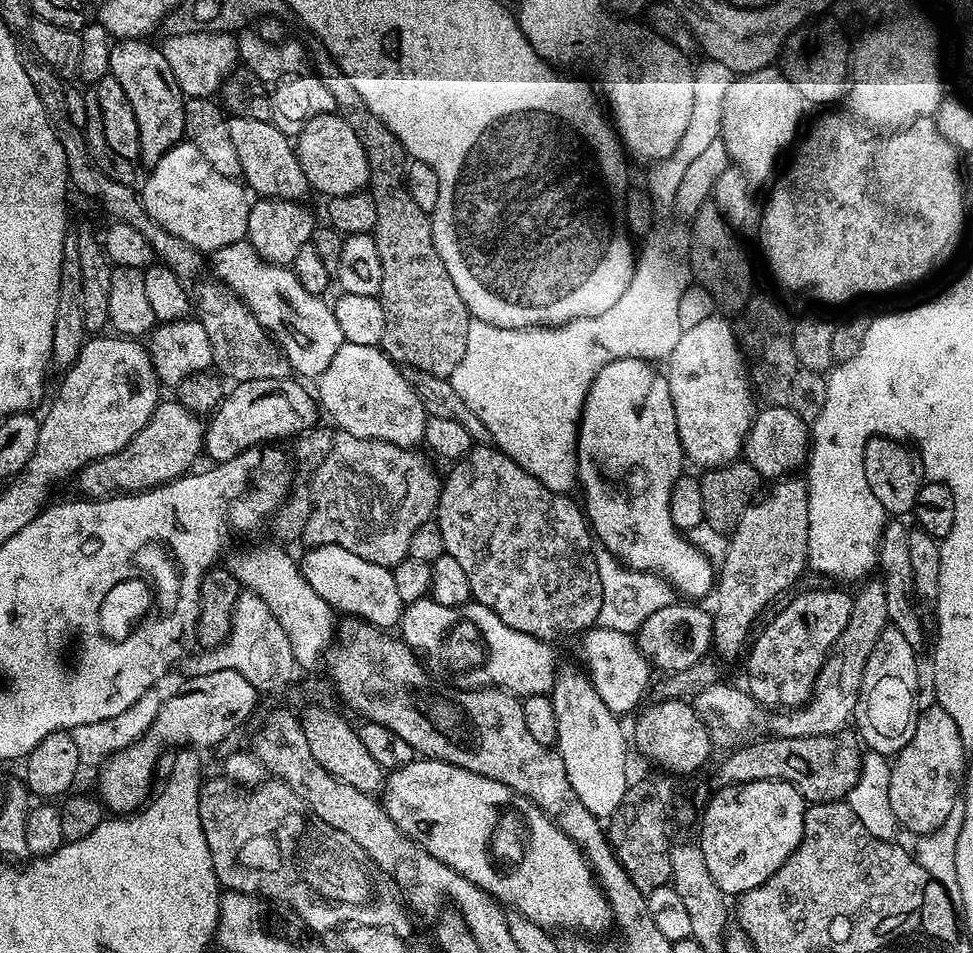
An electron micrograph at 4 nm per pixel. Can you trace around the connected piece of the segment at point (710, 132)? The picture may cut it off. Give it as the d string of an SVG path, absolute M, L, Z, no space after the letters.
M705 59L704 64L696 64L692 77L694 78L694 110L690 113L690 126L686 128L686 134L682 136L682 142L670 154L670 158L661 160L649 167L647 191L657 205L675 205L678 186L686 178L686 169L690 167L690 162L694 158L704 156L710 142L721 139L722 132L722 110L725 105L726 94L729 93L730 86L734 79L734 73L730 66L722 66L722 62Z

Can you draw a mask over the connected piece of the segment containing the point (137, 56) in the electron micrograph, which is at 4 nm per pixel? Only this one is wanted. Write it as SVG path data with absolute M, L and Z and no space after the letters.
M147 39L116 40L110 47L110 75L118 78L126 98L130 98L130 107L134 110L134 122L138 124L138 142L140 143L139 163L151 166L158 163L162 154L166 154L176 144L185 139L184 135L184 91L170 70L163 51L156 48Z

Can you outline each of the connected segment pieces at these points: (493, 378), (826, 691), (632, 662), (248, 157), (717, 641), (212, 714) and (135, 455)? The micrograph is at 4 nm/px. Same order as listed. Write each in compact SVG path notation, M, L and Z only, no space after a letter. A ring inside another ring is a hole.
M687 235L656 236L644 249L639 249L636 258L636 269L630 278L630 286L626 286L626 290L622 290L622 298L618 298L618 302L614 302L614 306L610 306L610 310L606 310L594 318L578 318L565 324L537 326L535 328L499 328L490 322L482 322L472 318L470 319L470 334L466 334L466 354L462 354L462 362L458 362L458 366L454 366L454 374L450 378L454 391L478 416L479 421L486 426L487 430L490 430L492 444L495 447L505 452L514 462L518 462L518 466L522 466L522 470L526 470L531 476L538 478L538 482L542 482L542 486L546 486L551 492L571 493L573 491L571 488L574 488L577 483L576 436L580 432L580 414L584 411L584 399L588 397L588 391L594 382L594 378L600 373L602 366L609 364L611 360L667 361L681 334L678 326L678 302L682 298L682 290L688 288L693 276L689 237Z
M879 579L871 580L865 581L860 586L860 592L855 593L848 623L811 681L812 696L806 707L803 710L790 710L785 714L773 715L776 717L772 720L772 728L777 737L833 736L835 732L845 731L853 723L866 660L890 622L884 583Z
M593 626L583 633L582 640L584 640L584 656L588 659L586 675L596 693L602 698L602 702L606 702L611 712L635 713L641 707L640 699L650 692L650 685L653 683L652 672L654 673L653 665L648 657L642 654L635 639L626 633L619 633L618 630Z
M228 116L228 125L230 139L238 150L240 176L253 193L257 192L255 194L257 197L300 202L305 199L304 195L309 195L308 179L300 169L293 141L284 137L283 127L272 122L258 122L237 116Z
M791 476L777 481L770 494L745 508L736 531L731 533L726 558L718 566L718 579L710 593L712 642L715 651L724 656L745 651L758 616L807 569L808 487L803 479L798 479Z
M218 670L217 672L203 673L204 688L196 688L193 692L180 692L177 696L172 696L161 703L160 709L151 717L152 729L145 734L141 740L125 743L123 750L115 752L113 756L108 757L103 764L99 765L100 772L100 792L99 799L102 801L105 809L112 814L131 814L141 807L149 799L148 791L152 788L152 775L156 772L156 759L160 756L164 744L176 744L175 746L191 746L197 744L196 748L215 749L228 736L235 736L241 730L240 727L252 716L252 711L256 708L256 699L258 693L256 687L238 670Z
M175 398L161 399L150 422L121 452L110 454L81 468L80 488L85 497L105 498L113 494L135 494L157 488L185 475L186 470L201 455L206 424L197 413L182 406ZM201 420L201 421L200 421Z

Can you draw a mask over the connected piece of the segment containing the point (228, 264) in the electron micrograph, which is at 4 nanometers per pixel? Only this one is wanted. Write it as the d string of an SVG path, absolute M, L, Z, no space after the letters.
M247 239L211 253L210 272L252 311L256 321L276 341L288 359L289 369L297 377L319 378L326 366L330 366L330 358L334 358L346 342L342 330L338 330L338 318L334 318L332 304L324 296L310 294L310 290L298 282L291 267L266 262Z

